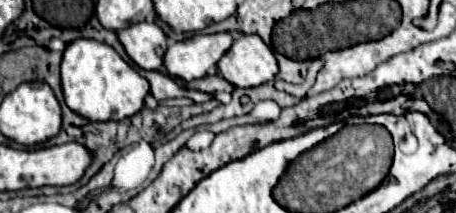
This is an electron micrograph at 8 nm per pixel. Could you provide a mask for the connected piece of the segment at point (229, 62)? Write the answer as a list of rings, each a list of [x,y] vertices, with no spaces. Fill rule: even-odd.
[[[241,35],[217,63],[221,75],[235,87],[257,87],[277,75],[277,59],[259,35]]]

